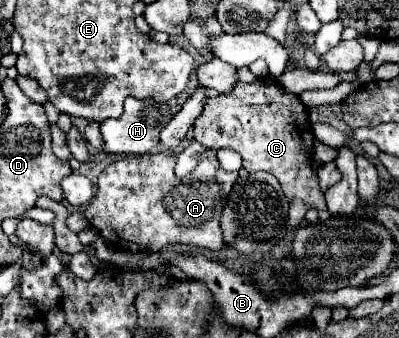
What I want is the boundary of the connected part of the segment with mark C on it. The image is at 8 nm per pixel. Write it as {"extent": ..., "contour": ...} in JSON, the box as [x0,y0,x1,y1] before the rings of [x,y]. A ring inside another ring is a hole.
{"extent":[192,77,332,231],"contour":[[[262,77],[254,83],[236,83],[231,92],[208,98],[192,131],[194,141],[208,149],[230,147],[238,151],[242,155],[242,167],[248,173],[268,171],[280,181],[290,203],[290,231],[300,227],[308,209],[316,209],[320,221],[328,221],[332,217],[326,209],[324,191],[320,191],[316,173],[312,171],[314,131],[308,111],[300,97],[284,91],[278,81],[274,83],[270,77]]]}

